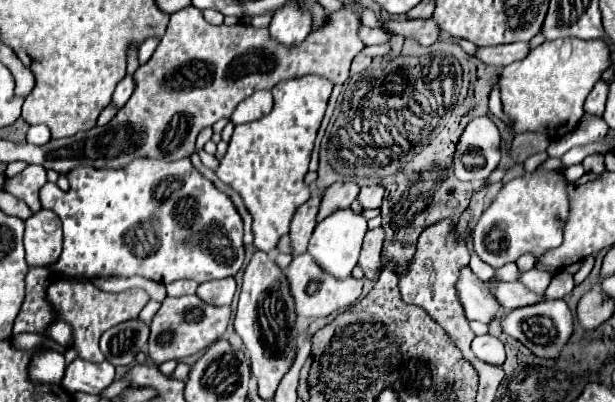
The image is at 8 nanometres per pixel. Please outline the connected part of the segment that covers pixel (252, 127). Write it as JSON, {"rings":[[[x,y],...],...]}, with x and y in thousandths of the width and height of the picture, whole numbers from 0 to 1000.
{"rings":[[[486,192],[457,201],[444,221],[447,261],[437,286],[385,311],[372,351],[369,381],[350,425],[353,440],[382,470],[402,525],[411,535],[415,614],[437,629],[457,585],[470,580],[473,540],[506,490],[506,465],[493,450],[506,396],[509,346],[525,296],[541,206],[525,192]]]}

